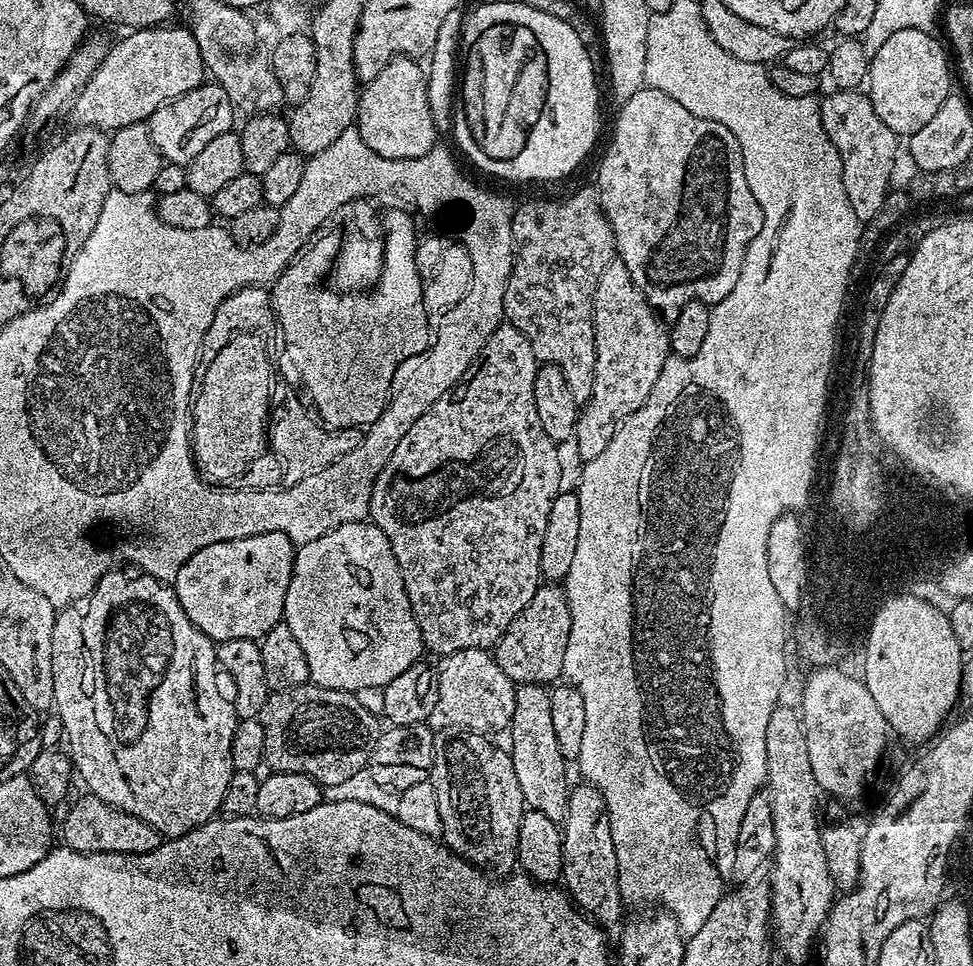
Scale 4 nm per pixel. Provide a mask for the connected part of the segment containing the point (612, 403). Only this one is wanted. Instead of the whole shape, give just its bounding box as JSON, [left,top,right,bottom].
[574,258,670,462]

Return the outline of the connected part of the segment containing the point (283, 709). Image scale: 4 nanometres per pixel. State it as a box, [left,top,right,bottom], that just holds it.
[258,682,378,788]

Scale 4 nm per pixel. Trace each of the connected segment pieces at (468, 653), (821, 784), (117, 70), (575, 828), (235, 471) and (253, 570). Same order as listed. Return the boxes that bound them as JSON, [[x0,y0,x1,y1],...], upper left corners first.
[[428,648,517,735],[798,666,890,800],[70,26,206,134],[562,782,626,937],[190,335,274,481],[174,532,296,642]]

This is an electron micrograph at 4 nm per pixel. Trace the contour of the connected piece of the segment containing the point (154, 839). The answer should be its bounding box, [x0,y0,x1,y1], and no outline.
[63,794,162,856]

